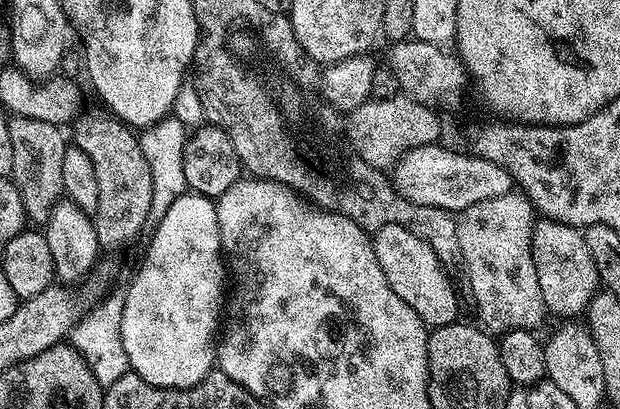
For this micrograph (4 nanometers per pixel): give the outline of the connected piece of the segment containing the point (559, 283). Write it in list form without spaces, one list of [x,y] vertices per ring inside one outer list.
[[[546,218],[536,219],[531,239],[533,262],[537,266],[537,282],[541,286],[544,309],[555,316],[579,316],[586,313],[589,302],[600,291],[597,266],[585,246],[580,229]]]

